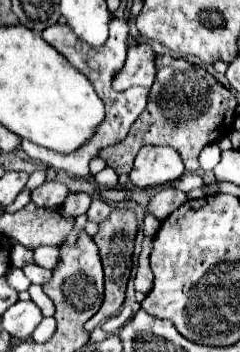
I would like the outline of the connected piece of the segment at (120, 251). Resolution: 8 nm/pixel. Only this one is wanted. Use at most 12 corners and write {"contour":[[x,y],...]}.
{"contour":[[115,209],[98,225],[105,299],[85,323],[117,315],[131,275],[137,219]]}

